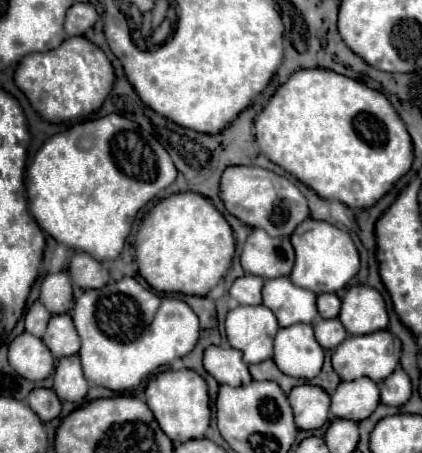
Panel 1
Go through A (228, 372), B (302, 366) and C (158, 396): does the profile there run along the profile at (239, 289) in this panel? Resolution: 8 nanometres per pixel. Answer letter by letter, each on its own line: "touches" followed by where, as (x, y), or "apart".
A: apart
B: apart
C: apart

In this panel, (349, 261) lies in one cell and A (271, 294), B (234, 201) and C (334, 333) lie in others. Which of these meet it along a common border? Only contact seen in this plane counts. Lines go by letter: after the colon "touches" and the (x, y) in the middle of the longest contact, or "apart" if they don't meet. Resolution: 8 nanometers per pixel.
A: touches (302, 286)
B: touches (299, 225)
C: apart

